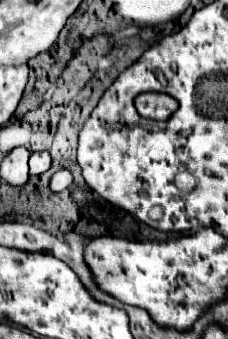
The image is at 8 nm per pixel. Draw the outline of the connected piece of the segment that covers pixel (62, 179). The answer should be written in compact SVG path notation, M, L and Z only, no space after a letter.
M62 169L62 171L58 171L58 173L54 173L54 177L52 177L52 181L50 181L50 189L52 191L64 191L64 189L68 189L70 185L72 185L72 181L74 181L74 177L72 177L72 173L68 171L68 169Z

